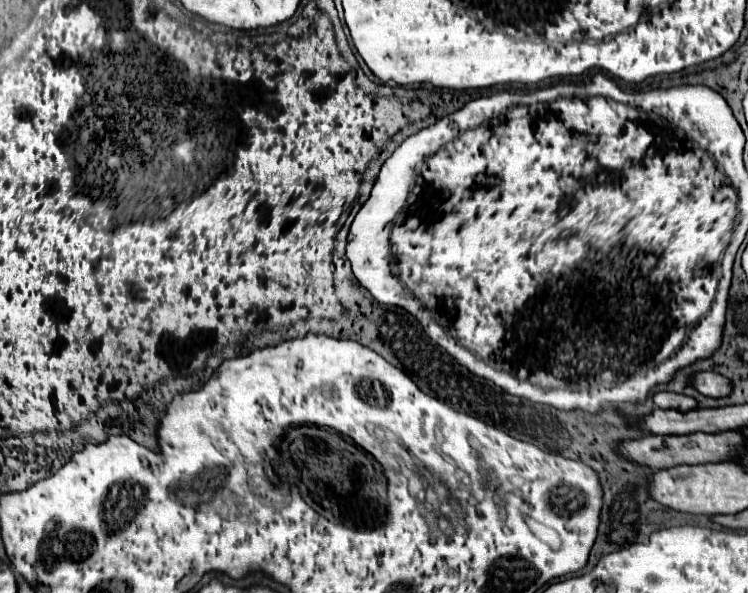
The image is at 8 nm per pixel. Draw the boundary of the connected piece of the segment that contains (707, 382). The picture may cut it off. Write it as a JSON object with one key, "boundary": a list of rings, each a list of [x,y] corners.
{"boundary":[[[706,371],[706,373],[698,373],[694,377],[694,387],[708,397],[728,397],[732,393],[732,383],[728,381],[728,377]]]}

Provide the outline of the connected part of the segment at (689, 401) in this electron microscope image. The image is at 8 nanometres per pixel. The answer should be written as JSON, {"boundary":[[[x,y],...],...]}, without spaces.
{"boundary":[[[668,391],[656,393],[656,395],[654,395],[654,403],[656,403],[656,407],[662,407],[662,409],[674,409],[674,411],[682,411],[682,413],[700,407],[700,403],[698,403],[694,397],[678,395],[678,393],[668,393]]]}

